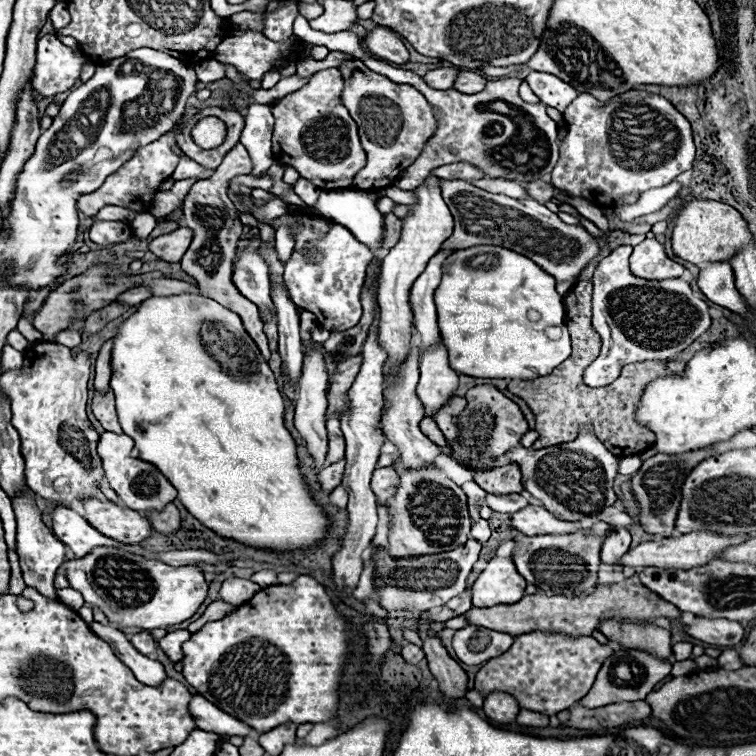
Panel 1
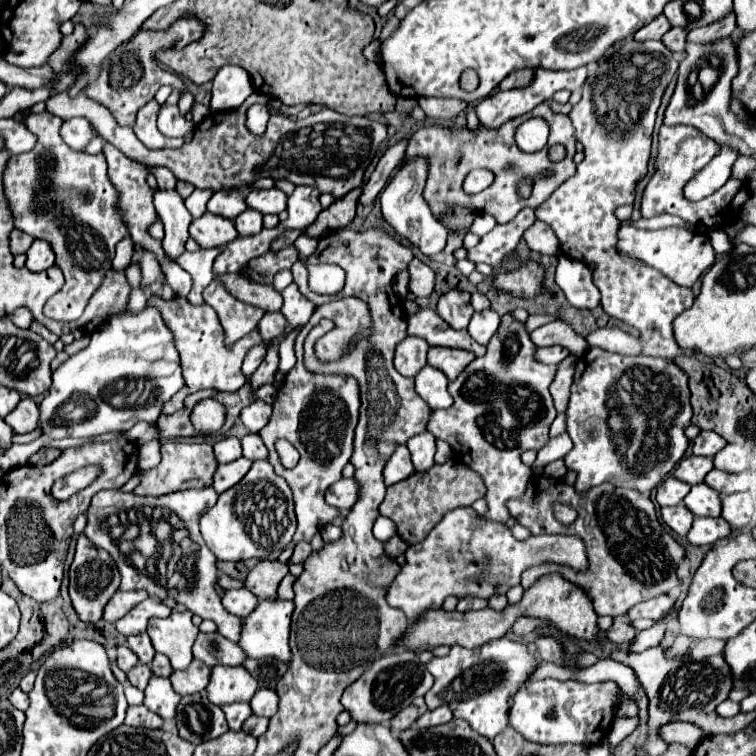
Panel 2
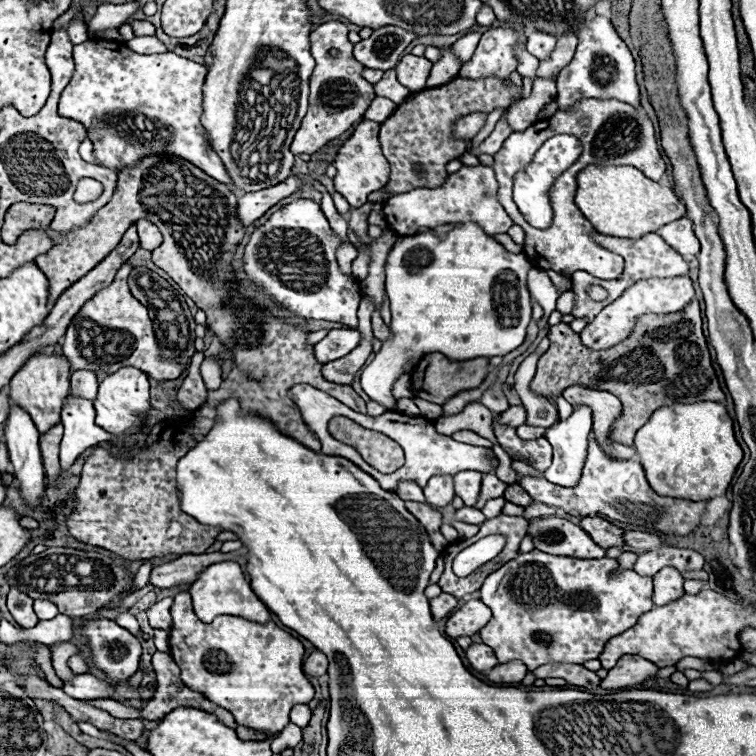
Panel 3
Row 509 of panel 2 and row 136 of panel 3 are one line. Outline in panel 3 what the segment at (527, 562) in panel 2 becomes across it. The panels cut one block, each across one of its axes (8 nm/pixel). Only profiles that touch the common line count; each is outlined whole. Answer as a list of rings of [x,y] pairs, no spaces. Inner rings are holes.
[[[476,112],[476,114],[470,114],[470,116],[464,116],[462,120],[456,122],[456,138],[472,138],[482,126],[484,126],[484,120],[486,120],[486,114],[482,112]]]

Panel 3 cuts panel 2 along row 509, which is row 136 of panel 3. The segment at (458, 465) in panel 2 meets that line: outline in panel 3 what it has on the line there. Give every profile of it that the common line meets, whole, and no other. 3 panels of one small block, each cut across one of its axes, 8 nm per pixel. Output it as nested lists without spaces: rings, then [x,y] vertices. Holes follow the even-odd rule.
[[[454,78],[438,88],[426,88],[418,94],[412,92],[408,100],[404,100],[404,104],[400,104],[386,122],[382,122],[380,128],[382,152],[390,162],[390,182],[384,190],[390,196],[394,196],[398,192],[408,192],[412,188],[438,188],[440,184],[444,184],[448,176],[446,164],[462,156],[470,144],[468,140],[456,140],[456,136],[452,136],[456,120],[472,112],[490,114],[496,108],[508,108],[516,96],[522,96],[522,88],[506,86],[498,78]]]

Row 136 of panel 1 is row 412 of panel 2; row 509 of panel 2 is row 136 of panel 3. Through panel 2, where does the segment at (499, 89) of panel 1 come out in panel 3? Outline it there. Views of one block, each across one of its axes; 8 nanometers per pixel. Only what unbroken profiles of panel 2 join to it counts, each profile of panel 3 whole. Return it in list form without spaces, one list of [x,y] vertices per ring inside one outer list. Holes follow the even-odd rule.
[[[504,112],[502,118],[498,120],[494,132],[490,134],[490,144],[480,144],[472,154],[476,154],[476,156],[478,156],[478,154],[496,154],[496,152],[500,150],[502,142],[504,142],[510,134],[512,134],[512,128],[508,126],[508,122],[506,122],[506,112]]]

